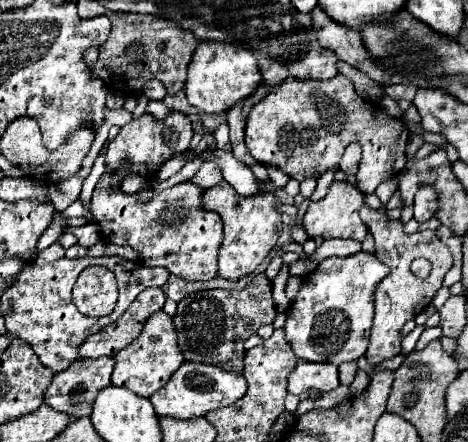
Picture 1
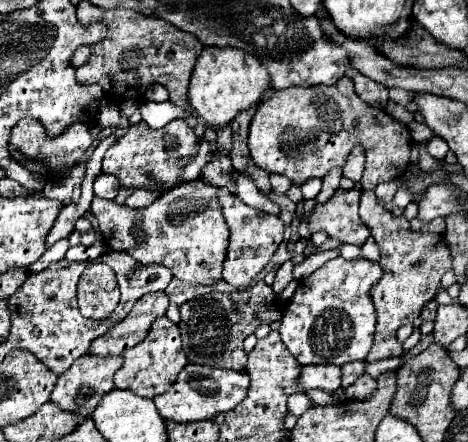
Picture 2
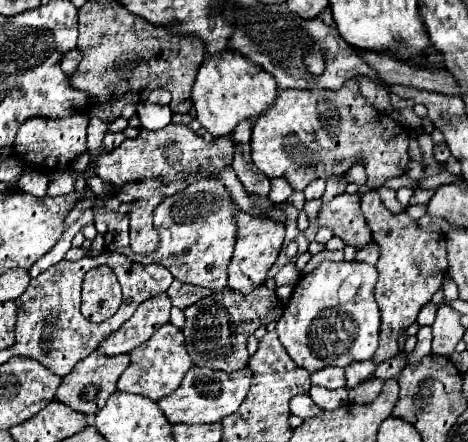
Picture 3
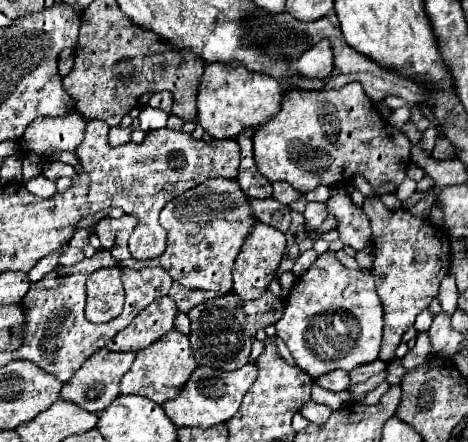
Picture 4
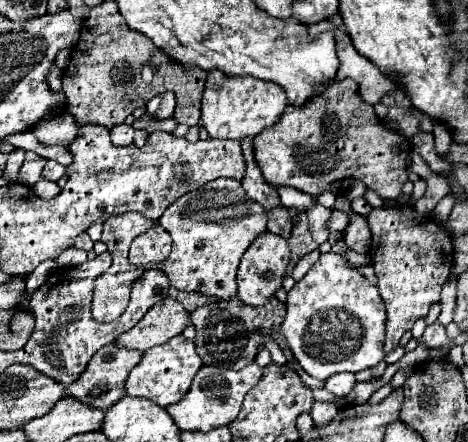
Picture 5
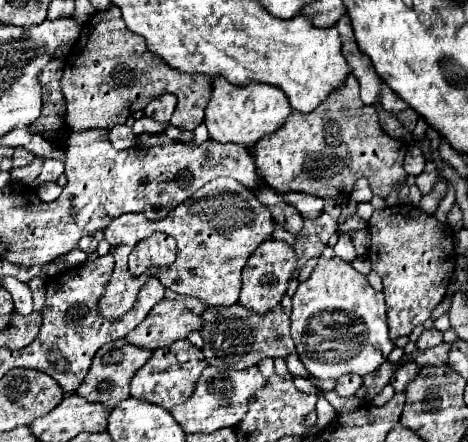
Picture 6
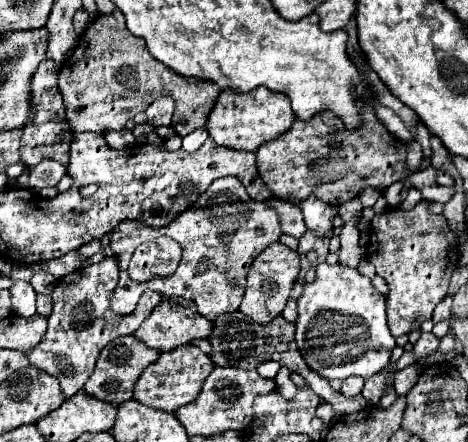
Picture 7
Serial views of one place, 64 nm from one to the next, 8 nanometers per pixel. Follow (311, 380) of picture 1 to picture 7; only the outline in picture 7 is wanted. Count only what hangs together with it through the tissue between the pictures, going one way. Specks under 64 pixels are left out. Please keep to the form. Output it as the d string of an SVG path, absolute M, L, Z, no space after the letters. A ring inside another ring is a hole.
M350 376L350 378L342 380L340 392L342 392L344 396L358 396L358 394L362 392L362 386L364 386L364 378L360 378L360 376Z

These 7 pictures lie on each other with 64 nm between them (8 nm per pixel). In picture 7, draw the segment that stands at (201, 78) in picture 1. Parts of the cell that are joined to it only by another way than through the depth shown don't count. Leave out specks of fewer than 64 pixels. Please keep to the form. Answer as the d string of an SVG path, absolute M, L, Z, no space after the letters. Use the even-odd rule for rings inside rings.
M260 86L260 88L254 88L252 92L236 94L230 88L226 88L220 92L208 116L206 130L218 146L254 152L260 144L274 140L276 136L286 132L292 120L294 120L294 112L288 104L288 96L282 96L282 92L268 92L268 88Z

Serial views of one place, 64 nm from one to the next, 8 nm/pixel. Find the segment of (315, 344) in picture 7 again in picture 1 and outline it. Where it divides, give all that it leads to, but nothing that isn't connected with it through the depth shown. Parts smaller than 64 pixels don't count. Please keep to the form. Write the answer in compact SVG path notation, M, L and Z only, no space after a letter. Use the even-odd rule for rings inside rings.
M356 252L346 258L326 258L318 268L308 274L302 282L302 288L286 312L286 340L292 344L294 354L308 362L332 362L340 366L342 362L352 362L364 356L368 348L368 332L374 316L374 290L378 282L388 274L388 268L370 252Z

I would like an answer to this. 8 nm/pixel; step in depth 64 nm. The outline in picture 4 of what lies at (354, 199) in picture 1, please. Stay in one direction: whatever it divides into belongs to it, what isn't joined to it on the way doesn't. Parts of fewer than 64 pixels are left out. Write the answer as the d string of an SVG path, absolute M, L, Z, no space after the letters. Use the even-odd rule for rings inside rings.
M338 194L326 202L328 214L338 220L338 234L346 246L362 250L372 242L370 221L364 210L352 202L348 194Z

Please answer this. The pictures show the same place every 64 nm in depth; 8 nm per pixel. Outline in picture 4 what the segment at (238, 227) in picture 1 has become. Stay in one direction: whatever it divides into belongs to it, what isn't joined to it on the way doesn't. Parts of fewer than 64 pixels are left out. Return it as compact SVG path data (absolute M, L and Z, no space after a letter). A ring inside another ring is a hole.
M256 222L250 230L250 234L244 238L244 244L238 252L238 258L234 262L232 268L232 276L234 276L234 292L242 298L242 300L254 300L256 296L260 296L260 292L266 290L266 286L270 284L272 278L276 278L276 268L282 260L286 252L286 240L284 234L268 224Z

